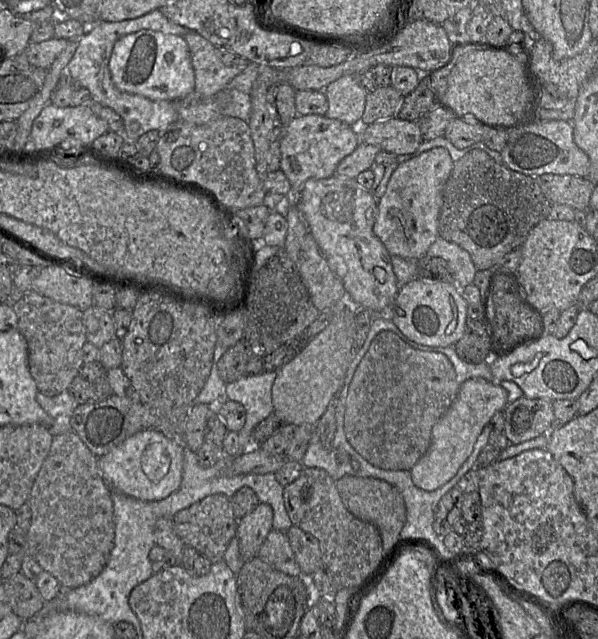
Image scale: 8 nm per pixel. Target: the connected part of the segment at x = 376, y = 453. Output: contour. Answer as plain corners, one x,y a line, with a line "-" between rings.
381,331
359,363
348,390
347,440
375,467
411,470
428,450
432,428
455,400
460,385
447,356
415,349
396,333

